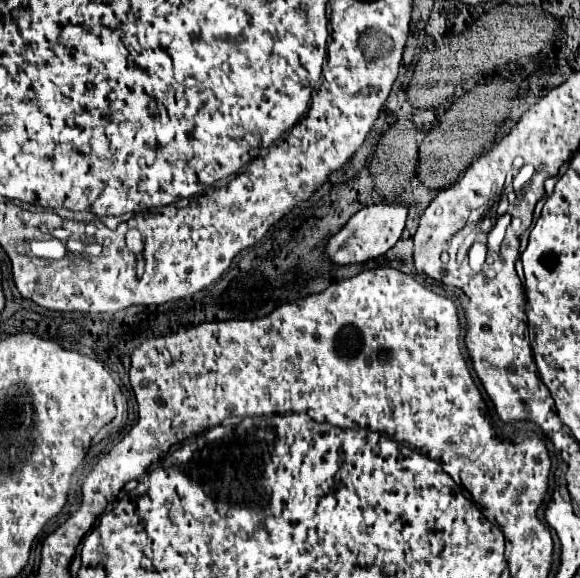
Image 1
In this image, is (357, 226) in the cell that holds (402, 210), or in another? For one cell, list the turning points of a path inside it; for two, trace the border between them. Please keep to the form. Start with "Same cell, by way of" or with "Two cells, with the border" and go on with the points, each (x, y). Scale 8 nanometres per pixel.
Same cell, by way of (379, 216)

